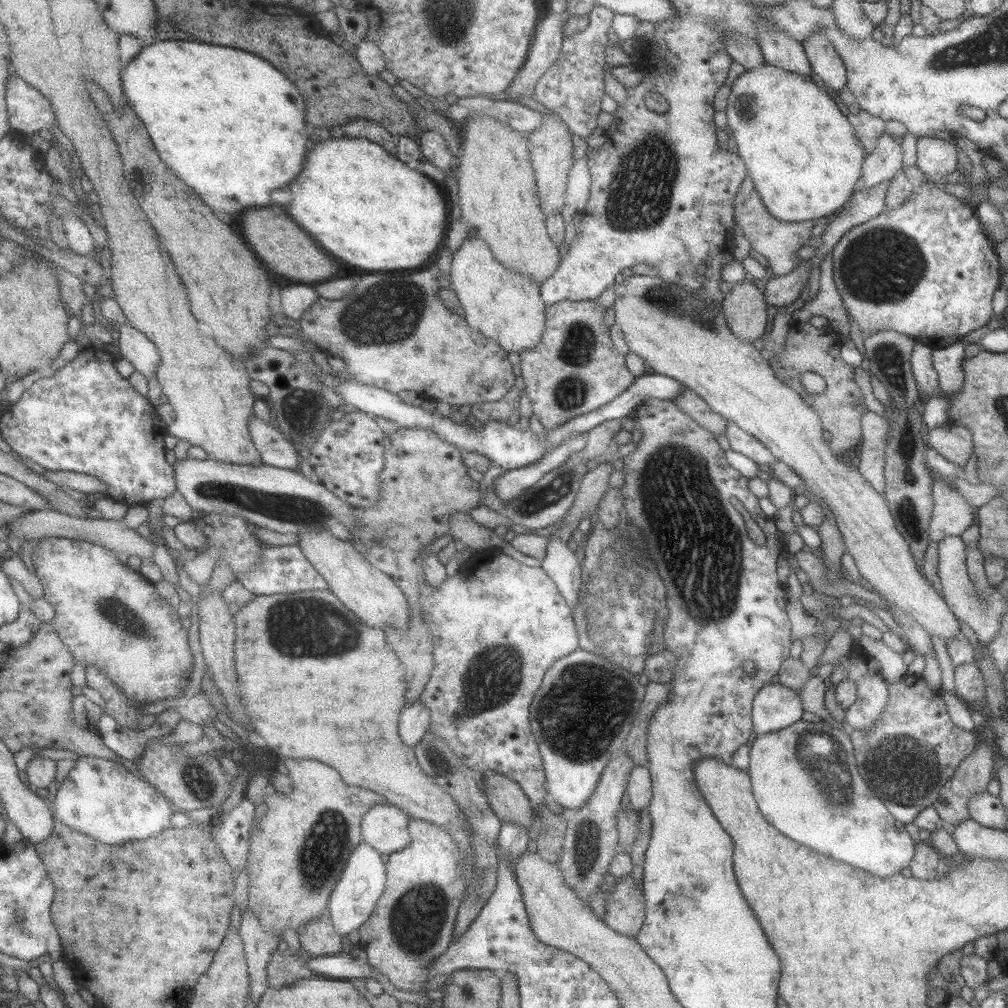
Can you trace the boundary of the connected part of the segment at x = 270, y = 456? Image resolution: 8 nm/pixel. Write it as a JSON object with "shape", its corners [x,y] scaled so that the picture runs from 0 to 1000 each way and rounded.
{"shape":[[[255,412],[246,415],[247,436],[259,459],[283,466],[296,466],[299,451],[273,423],[262,420]]]}

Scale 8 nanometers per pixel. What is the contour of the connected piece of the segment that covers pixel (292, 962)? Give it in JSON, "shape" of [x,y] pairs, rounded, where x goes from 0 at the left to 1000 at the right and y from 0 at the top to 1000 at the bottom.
{"shape":[[[273,942],[262,962],[265,967],[265,978],[273,982],[310,968],[305,956],[295,946],[290,947],[287,942]]]}

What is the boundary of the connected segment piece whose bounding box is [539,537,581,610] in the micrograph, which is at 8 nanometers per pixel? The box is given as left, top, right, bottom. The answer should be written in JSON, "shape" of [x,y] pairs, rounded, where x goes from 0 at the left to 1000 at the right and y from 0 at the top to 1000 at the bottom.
{"shape":[[[547,533],[542,538],[542,549],[535,563],[545,571],[567,605],[572,585],[576,585],[576,563],[574,556],[561,540],[555,533]]]}

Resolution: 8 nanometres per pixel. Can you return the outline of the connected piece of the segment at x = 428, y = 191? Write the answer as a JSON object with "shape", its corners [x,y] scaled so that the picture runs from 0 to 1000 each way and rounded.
{"shape":[[[342,134],[314,140],[300,163],[291,181],[286,181],[289,200],[285,210],[328,254],[362,270],[414,269],[433,257],[445,217],[438,187],[420,171],[405,167],[373,141]]]}

